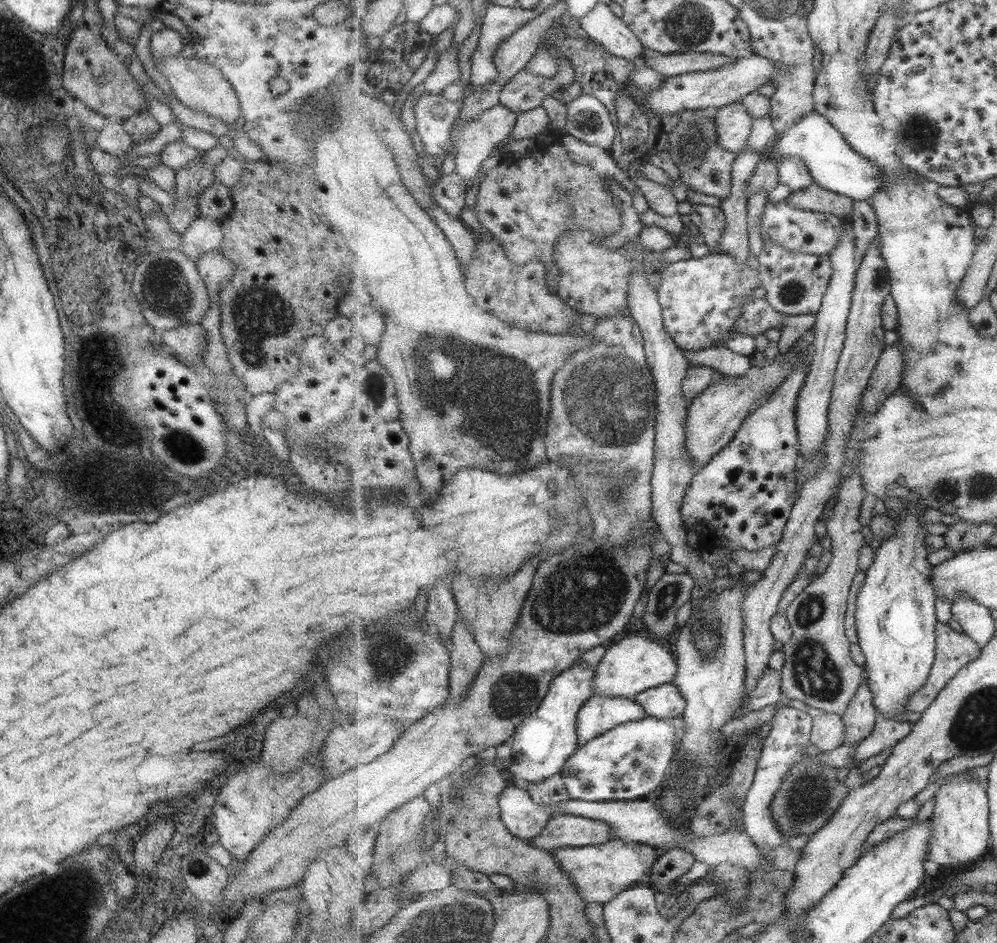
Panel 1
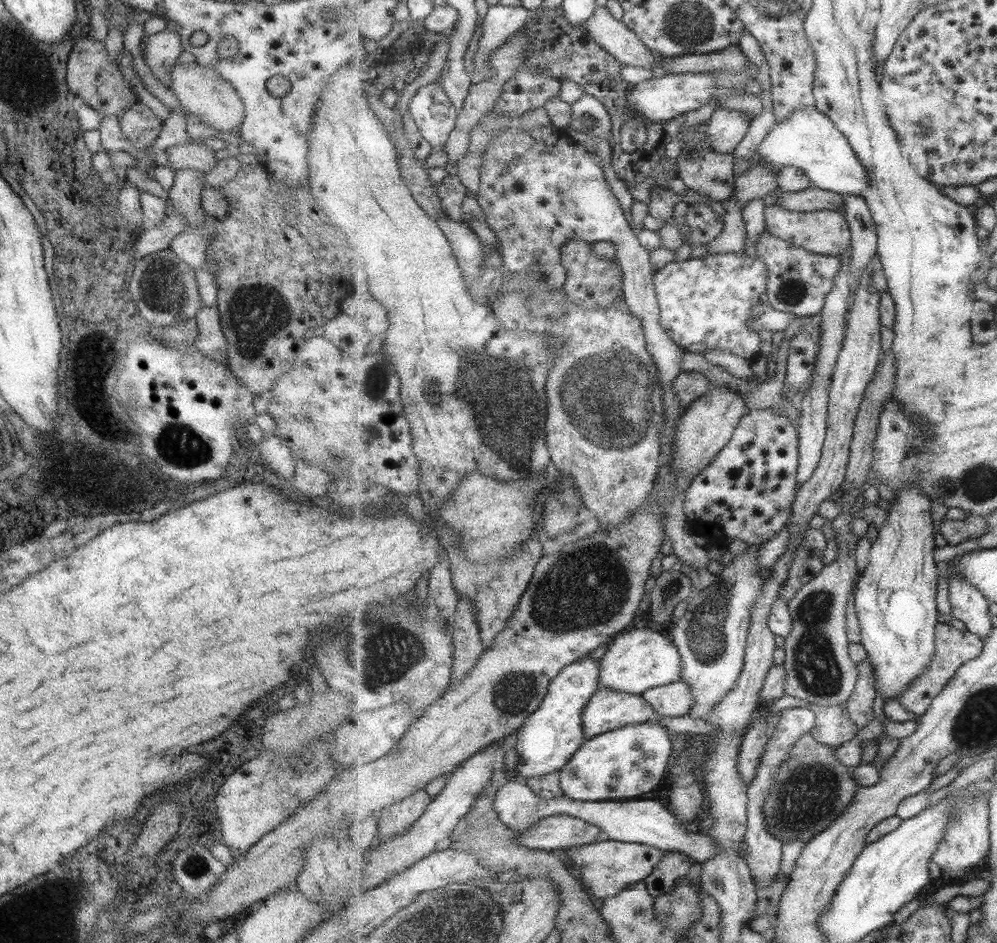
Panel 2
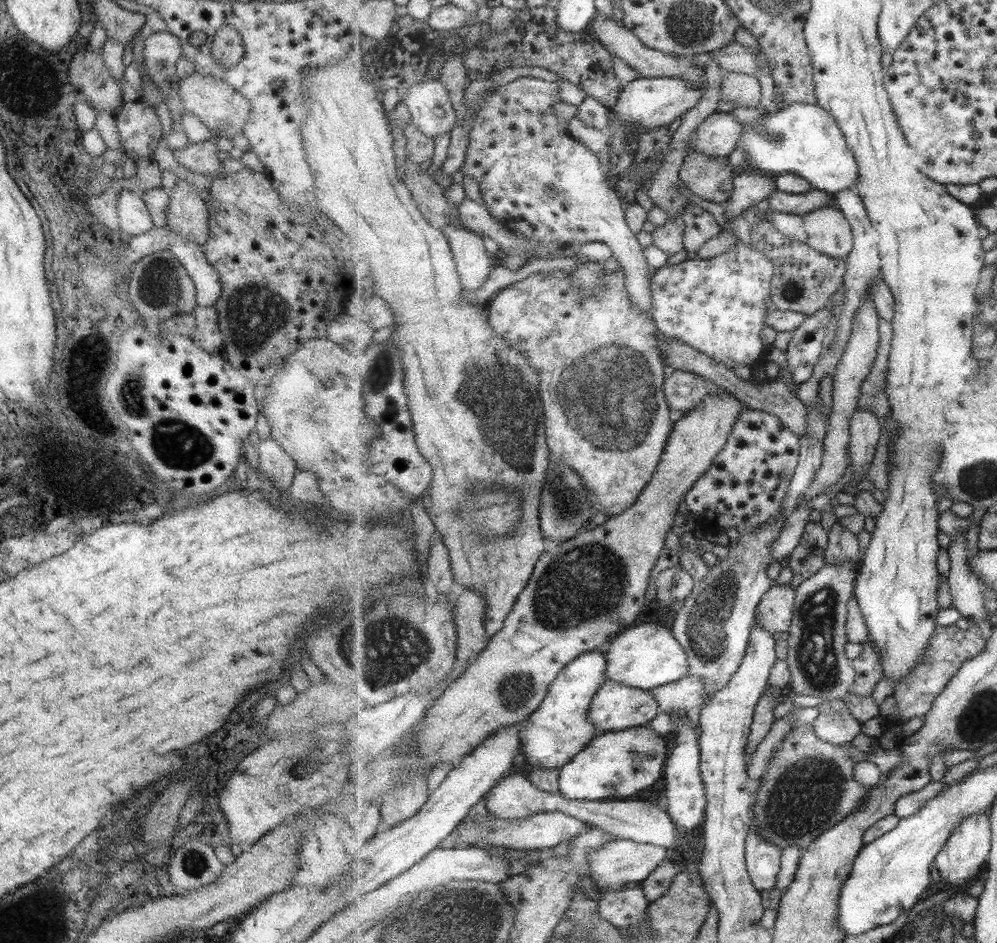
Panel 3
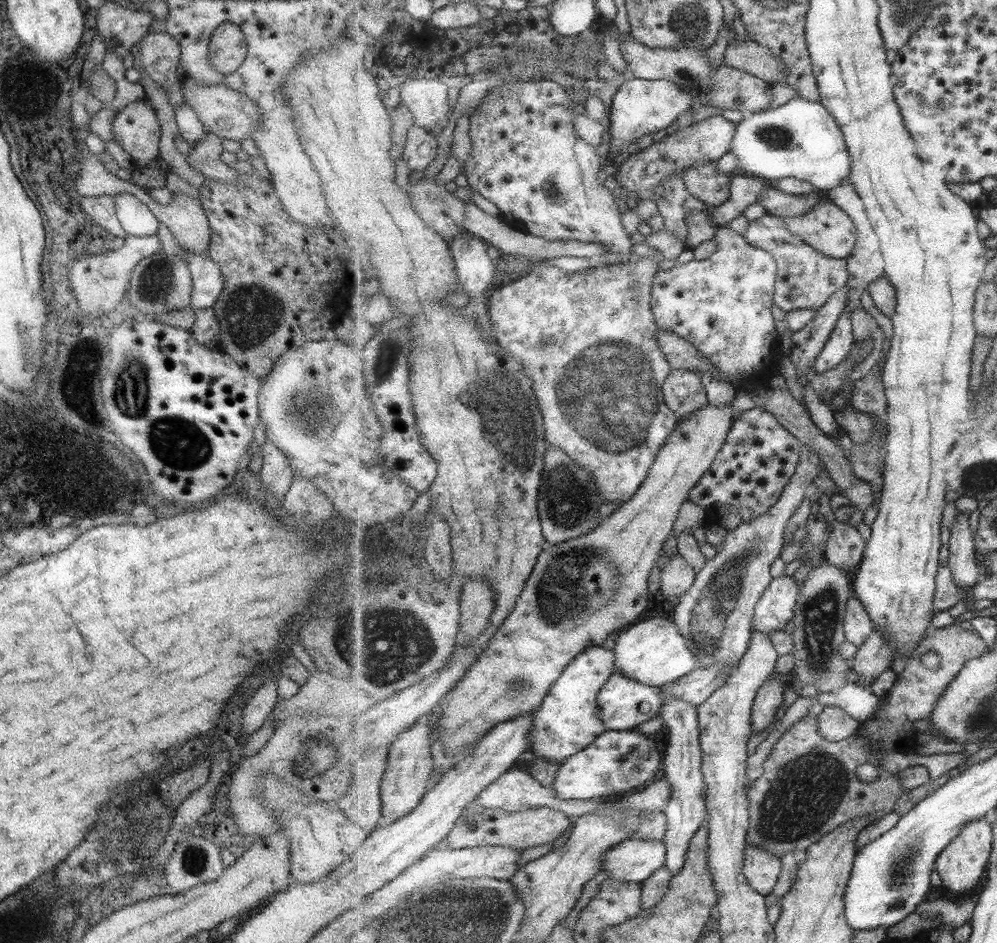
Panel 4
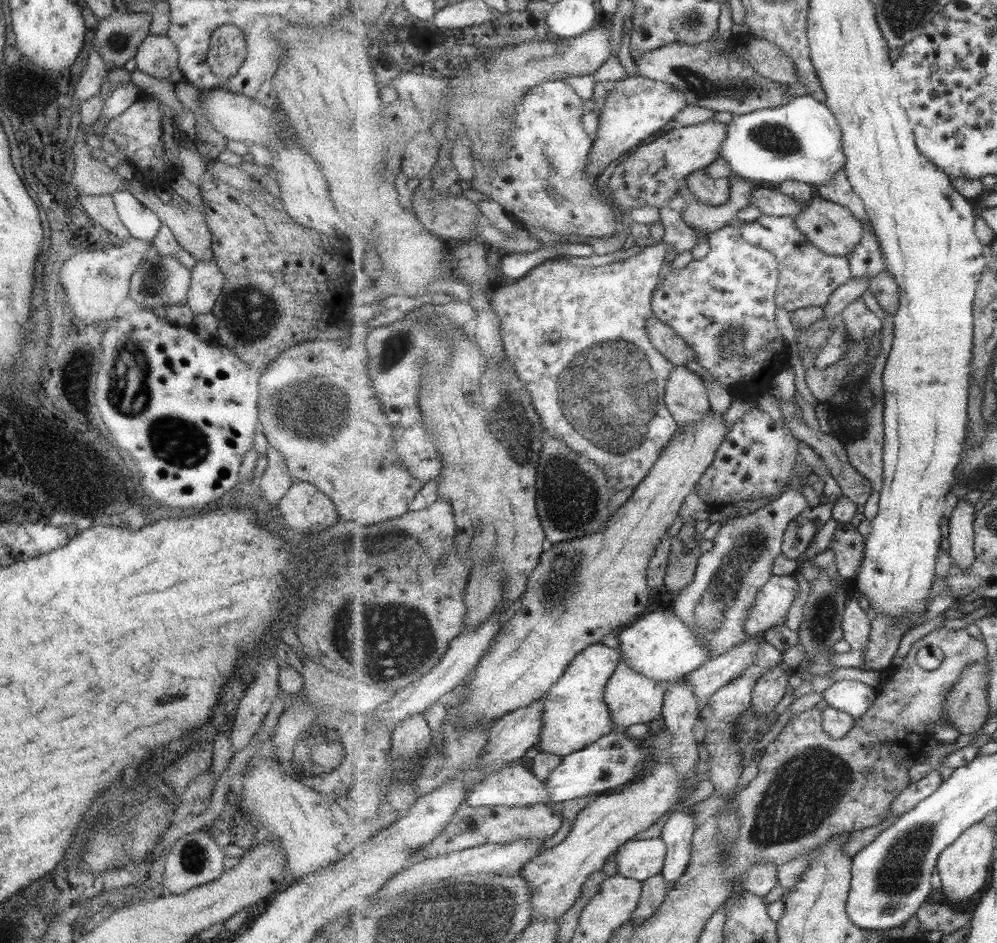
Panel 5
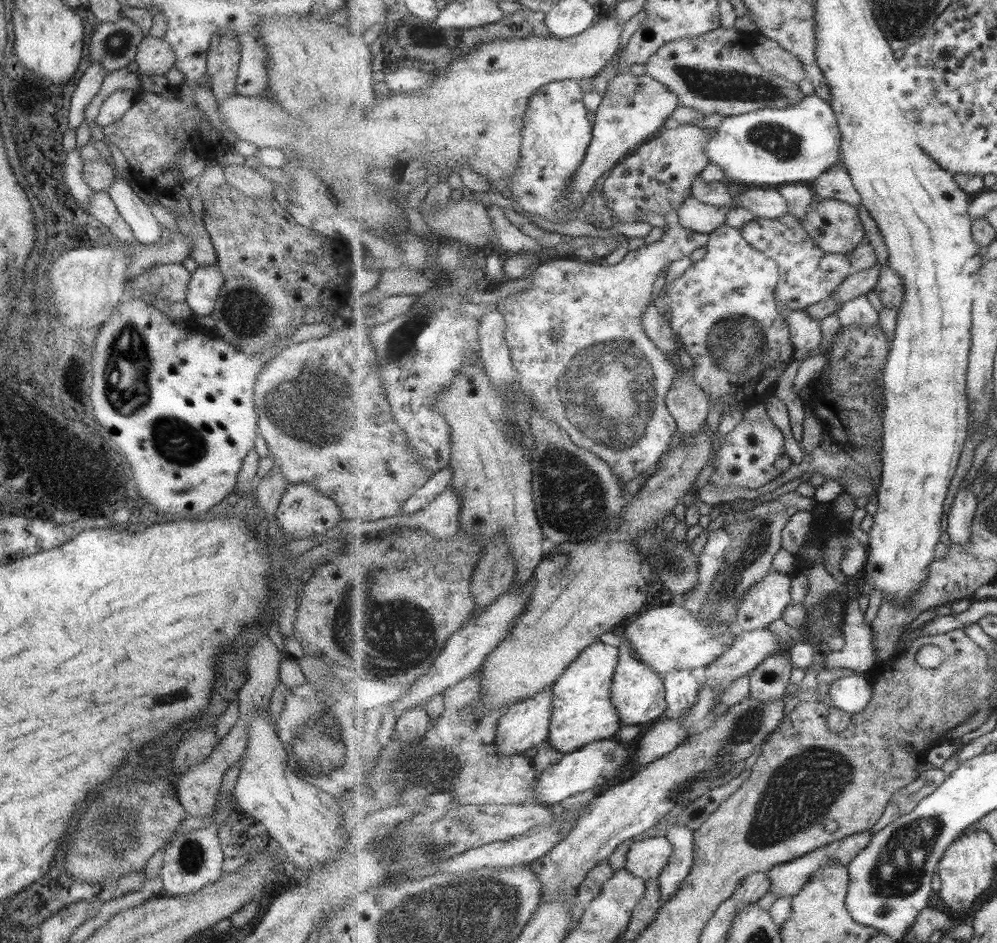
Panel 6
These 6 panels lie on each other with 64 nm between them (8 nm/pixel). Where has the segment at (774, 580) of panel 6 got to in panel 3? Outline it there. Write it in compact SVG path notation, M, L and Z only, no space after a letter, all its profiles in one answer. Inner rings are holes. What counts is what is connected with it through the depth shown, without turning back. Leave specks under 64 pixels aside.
M774 583L756 609L756 624L771 633L788 632L791 618L794 617L796 596L795 589L791 588L789 583Z

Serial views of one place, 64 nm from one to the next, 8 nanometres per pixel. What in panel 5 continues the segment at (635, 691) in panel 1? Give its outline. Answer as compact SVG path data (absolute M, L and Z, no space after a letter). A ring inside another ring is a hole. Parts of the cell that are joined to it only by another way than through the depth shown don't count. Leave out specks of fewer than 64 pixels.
M672 607L651 612L634 621L618 635L621 660L627 661L635 671L662 684L685 677L709 659L708 648L703 648L697 633L676 614Z

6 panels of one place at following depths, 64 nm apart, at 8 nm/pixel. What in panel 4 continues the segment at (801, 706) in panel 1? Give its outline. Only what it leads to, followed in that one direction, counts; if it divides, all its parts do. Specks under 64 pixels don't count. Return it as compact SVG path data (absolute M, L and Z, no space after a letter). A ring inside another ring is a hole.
M825 706L818 716L819 732L833 743L841 743L857 733L861 723L839 706Z

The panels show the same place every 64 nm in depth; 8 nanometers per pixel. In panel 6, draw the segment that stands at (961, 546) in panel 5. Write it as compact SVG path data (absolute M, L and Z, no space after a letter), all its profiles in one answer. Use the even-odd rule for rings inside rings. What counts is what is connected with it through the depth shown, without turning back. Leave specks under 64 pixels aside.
M959 490L958 496L949 513L949 526L947 532L950 541L958 546L966 546L972 538L972 527L978 510L978 496L973 490Z

